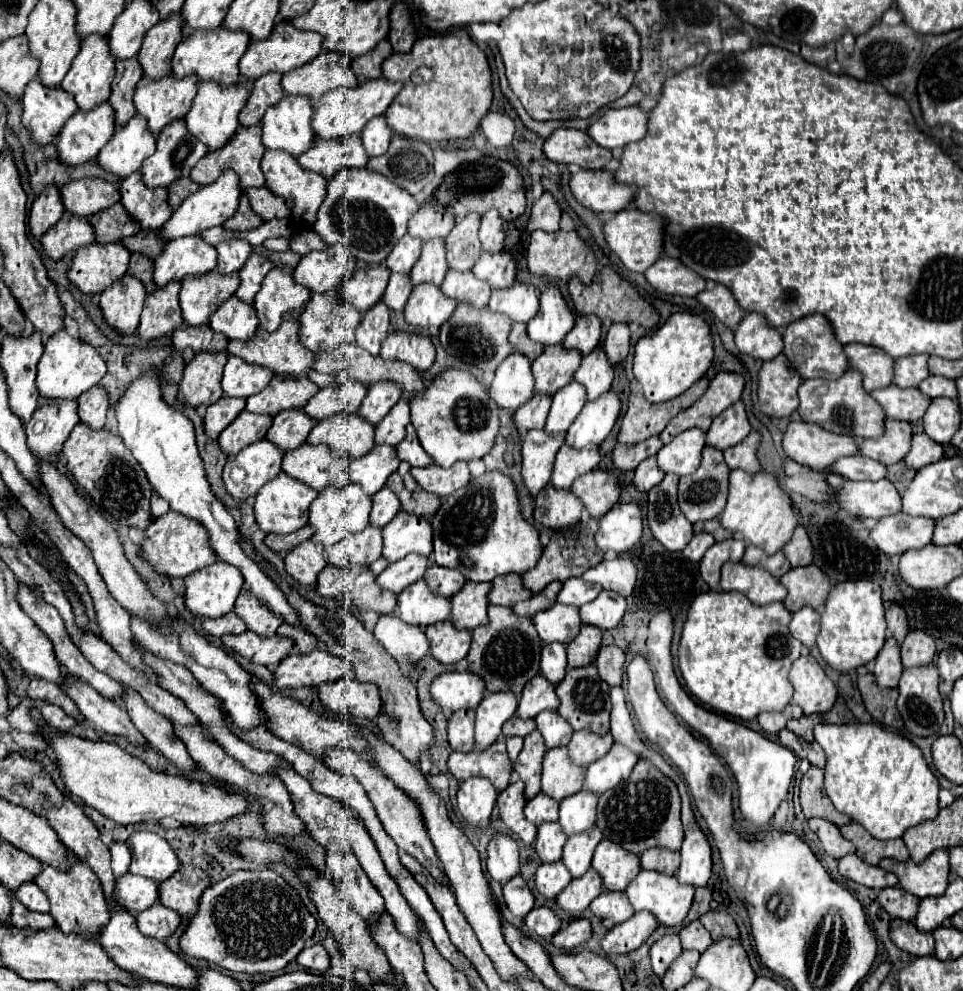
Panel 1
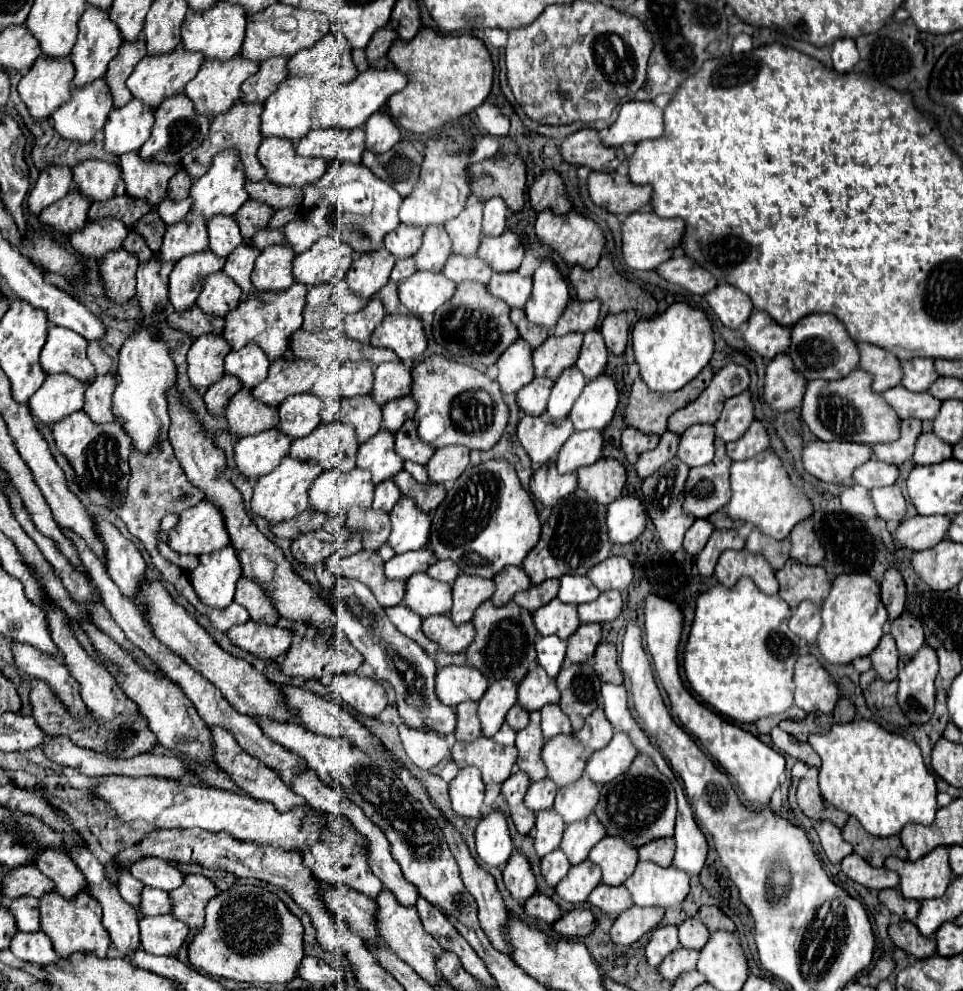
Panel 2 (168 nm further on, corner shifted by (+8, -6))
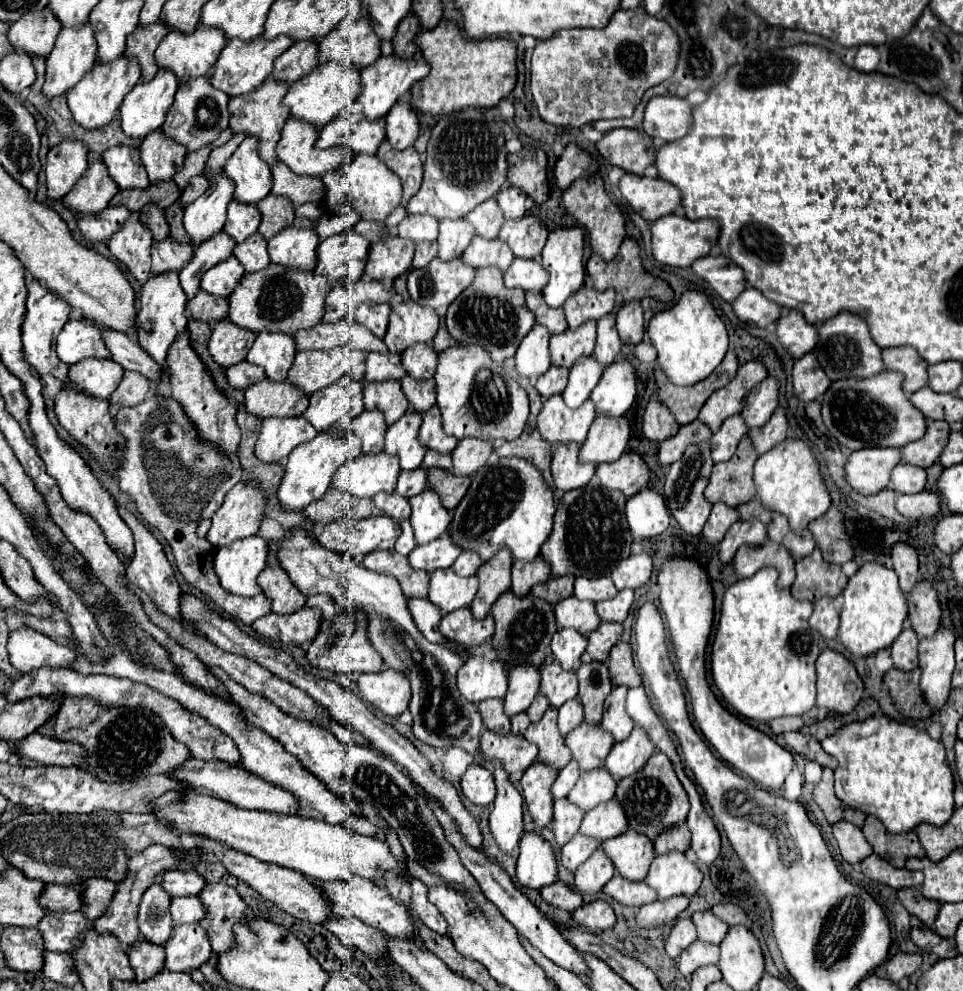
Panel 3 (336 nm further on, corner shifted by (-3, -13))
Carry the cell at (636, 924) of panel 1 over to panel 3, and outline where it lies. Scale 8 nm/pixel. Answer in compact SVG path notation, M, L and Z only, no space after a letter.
M673 896L667 898L663 902L651 902L639 908L637 914L637 928L653 928L653 926L663 926L669 924L671 920L675 920L685 908L689 906L689 898L687 896Z

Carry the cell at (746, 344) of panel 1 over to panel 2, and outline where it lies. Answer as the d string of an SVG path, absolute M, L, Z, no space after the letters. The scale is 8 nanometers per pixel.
M754 311L748 319L748 325L744 329L746 343L758 351L762 357L776 357L778 353L788 351L790 347L790 329L784 325L778 325L774 319L770 319L764 311Z

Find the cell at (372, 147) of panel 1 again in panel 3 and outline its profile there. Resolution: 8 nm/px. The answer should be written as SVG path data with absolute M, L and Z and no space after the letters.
M401 102L391 108L391 112L385 116L385 132L395 150L405 150L413 146L419 136L419 120L411 104Z

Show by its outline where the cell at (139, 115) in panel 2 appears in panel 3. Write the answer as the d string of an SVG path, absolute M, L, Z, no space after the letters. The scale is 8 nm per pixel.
M159 70L153 80L137 84L121 104L121 128L131 138L145 138L163 128L179 84L169 70Z

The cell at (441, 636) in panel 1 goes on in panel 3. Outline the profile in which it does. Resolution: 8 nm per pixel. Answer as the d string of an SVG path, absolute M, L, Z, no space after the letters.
M469 608L445 614L439 622L439 632L453 644L469 648L469 646L479 646L485 644L493 632L495 632L495 622L489 616L483 620L475 620L471 616Z

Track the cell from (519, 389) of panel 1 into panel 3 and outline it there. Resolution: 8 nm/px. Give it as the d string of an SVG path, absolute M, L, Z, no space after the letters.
M535 324L533 330L521 340L517 354L515 354L515 368L519 376L525 378L539 378L547 368L549 362L549 332L547 328Z

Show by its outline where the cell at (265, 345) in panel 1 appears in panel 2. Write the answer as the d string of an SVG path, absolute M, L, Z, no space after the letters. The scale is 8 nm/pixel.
M294 283L288 291L256 293L256 289L252 289L246 297L240 299L240 305L232 309L228 317L224 317L224 323L226 323L224 337L232 343L232 349L240 349L240 345L246 345L248 341L256 341L270 357L270 361L280 359L290 345L290 335L302 327L306 293L308 293L308 287L302 283Z

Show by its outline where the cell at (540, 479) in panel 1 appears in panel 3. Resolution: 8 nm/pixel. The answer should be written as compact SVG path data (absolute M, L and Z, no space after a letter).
M561 396L547 400L537 416L537 430L549 444L583 444L587 430L595 418L595 406L587 400L583 406L571 410Z

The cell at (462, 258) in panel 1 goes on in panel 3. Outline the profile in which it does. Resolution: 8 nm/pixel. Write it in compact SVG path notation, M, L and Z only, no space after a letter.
M491 198L483 204L479 204L479 208L475 208L469 216L467 216L469 224L475 230L475 236L483 236L487 240L495 240L499 234L499 228L503 226L505 218L503 212L499 210L497 202Z

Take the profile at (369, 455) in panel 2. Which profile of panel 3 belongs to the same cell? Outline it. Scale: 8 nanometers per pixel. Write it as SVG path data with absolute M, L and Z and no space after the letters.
M407 412L385 434L383 452L397 456L401 460L401 470L415 470L423 462L425 448L417 440L419 426L421 426L421 416L415 412Z

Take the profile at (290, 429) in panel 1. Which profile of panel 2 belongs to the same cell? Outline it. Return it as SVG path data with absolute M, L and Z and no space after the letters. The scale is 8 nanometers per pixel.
M298 393L280 403L280 431L294 439L306 437L320 425L320 411L324 401L312 393Z

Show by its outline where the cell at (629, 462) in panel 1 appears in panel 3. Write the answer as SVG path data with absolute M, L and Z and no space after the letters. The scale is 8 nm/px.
M653 396L651 402L647 404L647 410L643 416L643 436L651 442L663 442L663 440L675 436L677 430L679 430L679 424L671 416L671 412L667 408L663 408L663 404L657 402Z

